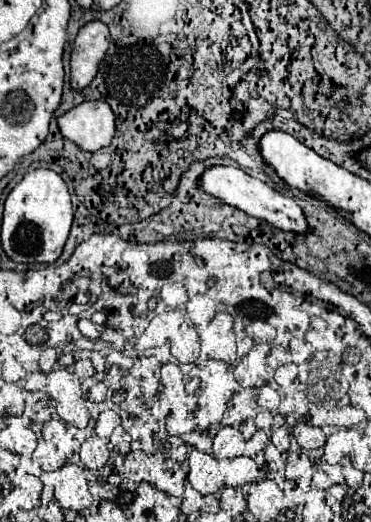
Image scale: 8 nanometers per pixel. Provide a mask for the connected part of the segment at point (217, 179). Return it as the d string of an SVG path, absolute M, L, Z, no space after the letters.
M219 165L219 167L207 169L203 173L203 177L201 177L201 189L207 191L209 195L221 199L223 203L227 203L231 207L237 207L237 209L245 211L247 215L269 223L275 229L291 231L291 233L297 233L297 235L311 233L311 227L307 223L307 217L305 217L303 209L297 205L295 199L291 199L287 195L281 195L279 191L271 189L267 183L249 177L245 171L241 171L237 167L221 167Z

